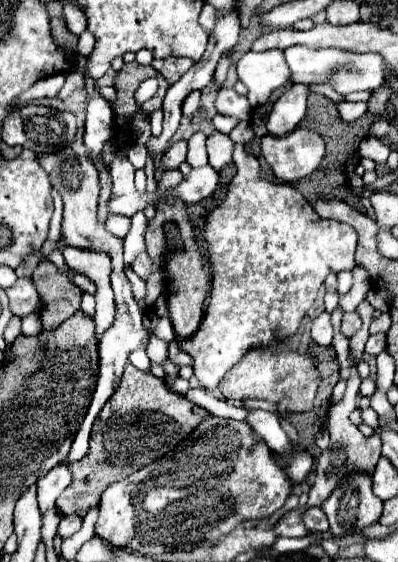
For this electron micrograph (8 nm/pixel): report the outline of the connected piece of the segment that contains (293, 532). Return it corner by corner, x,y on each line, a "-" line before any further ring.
292,511
292,513
288,513
288,523
274,525
274,533
278,533
278,537
304,537
308,531
300,523
300,513

